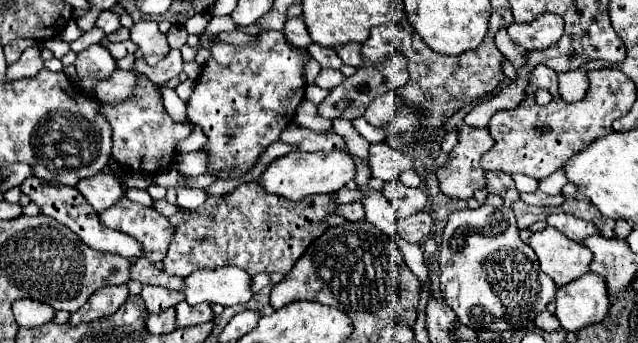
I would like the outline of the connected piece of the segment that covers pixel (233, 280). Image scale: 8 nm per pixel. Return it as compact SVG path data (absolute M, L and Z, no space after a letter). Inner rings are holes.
M232 265L194 271L184 279L184 287L180 291L190 305L220 303L228 307L252 299L250 275L244 273L244 269Z

